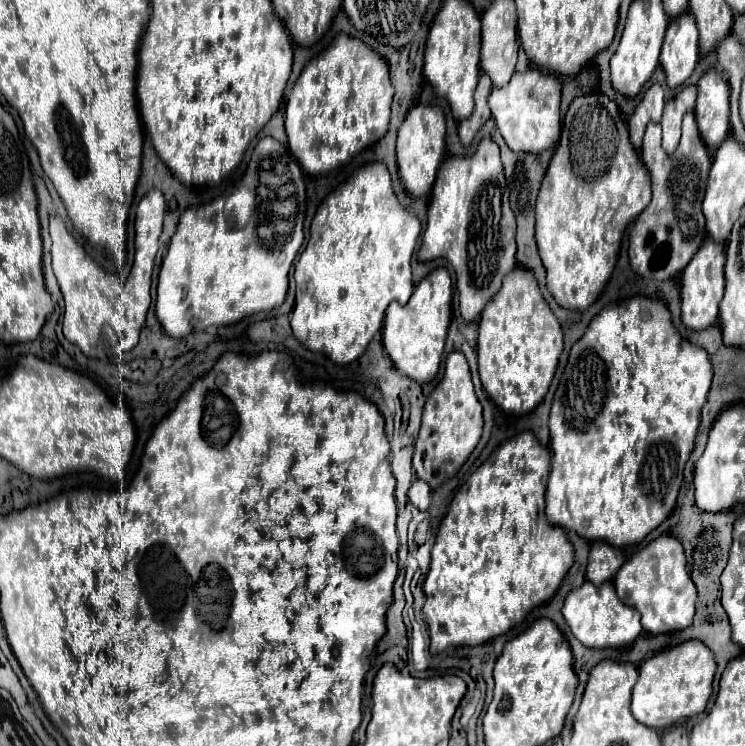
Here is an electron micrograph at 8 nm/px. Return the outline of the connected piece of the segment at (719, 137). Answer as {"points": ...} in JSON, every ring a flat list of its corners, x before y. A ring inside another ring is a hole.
{"points":[[709,70,699,80,695,118,703,142,713,152,729,134,729,84,719,70]]}

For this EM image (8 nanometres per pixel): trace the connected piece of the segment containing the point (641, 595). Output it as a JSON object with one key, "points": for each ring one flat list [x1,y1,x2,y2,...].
{"points":[[669,534,655,538,645,548,627,558,613,584,621,602,635,606,641,612,641,624,649,634,683,630,693,622,697,588,687,572,687,558,681,542]]}

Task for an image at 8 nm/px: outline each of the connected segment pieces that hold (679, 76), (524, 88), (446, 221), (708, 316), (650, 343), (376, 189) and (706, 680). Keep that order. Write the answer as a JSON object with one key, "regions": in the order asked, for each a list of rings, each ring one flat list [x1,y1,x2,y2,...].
{"regions":[[[691,12,681,14,681,18,669,22,661,48,661,66,667,74,667,84,671,88,681,86,693,74,697,60,699,38,695,18]],[[539,68,515,72,507,86,491,90,487,102,491,108,491,116,511,150,539,154,557,144,561,118,561,80,555,74,545,74]],[[481,138,475,154,447,158,433,184,433,194,427,210,427,228,419,248,419,260,445,258,453,266,459,282,459,308,465,322,475,320,491,296,499,290,501,280,517,266,515,260,515,216,509,206,509,188,503,176,503,164,499,160,499,148,491,138]],[[707,238,681,274,681,318,691,330,705,330,717,324,719,302,725,292,725,246]],[[633,296,631,300,617,304,617,306,607,306,605,310,601,310,591,324,587,326,585,334,581,336,581,340,577,340,569,352,569,360,567,366,563,370,563,376,559,380,555,398,553,398,553,406,551,406,551,416,549,416,549,432,551,432,551,474,549,474,549,482,547,482,547,492,545,492,545,500,547,500,547,508,545,514,549,518,549,522,573,530,579,536,583,536,585,540,601,540,601,542,609,542,611,546,631,546,631,544,639,544,653,528,657,528,675,508,675,500,677,500,677,492,681,488,681,480,683,480,683,466,693,450,693,442,697,436,697,428,699,428,699,414,701,414,701,406,705,404,709,386,711,386,711,378,713,378,713,370,709,366,709,356,705,354,705,350,701,350,699,346,693,346,689,340,683,342,681,334,675,330,673,322,671,322,671,314,667,310,667,306,661,300,649,298,649,296]],[[369,162,357,168,319,204,311,222,309,242,295,266,297,300,291,316,293,336,311,352,321,352,339,366,359,358,381,328,389,302,397,300,405,304,413,292,411,258,419,232,421,224,417,216,411,216,393,192,387,166,383,162]],[[687,640,669,650,661,650,647,658,639,666,639,680,633,686,633,716,655,730,661,730,667,724,683,722,689,716,695,716,705,710,705,704,711,696,711,684,717,664,713,652,701,640]]]}

